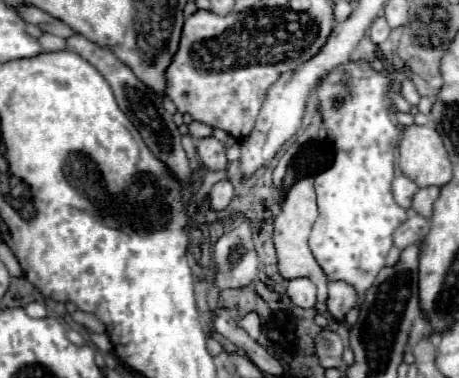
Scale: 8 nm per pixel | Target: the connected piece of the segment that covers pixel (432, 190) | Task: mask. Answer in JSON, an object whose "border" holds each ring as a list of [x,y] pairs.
{"border":[[[425,187],[425,189],[419,189],[413,197],[413,211],[423,215],[423,217],[431,217],[429,213],[429,203],[431,203],[431,209],[433,209],[433,203],[435,199],[439,197],[439,187]]]}

